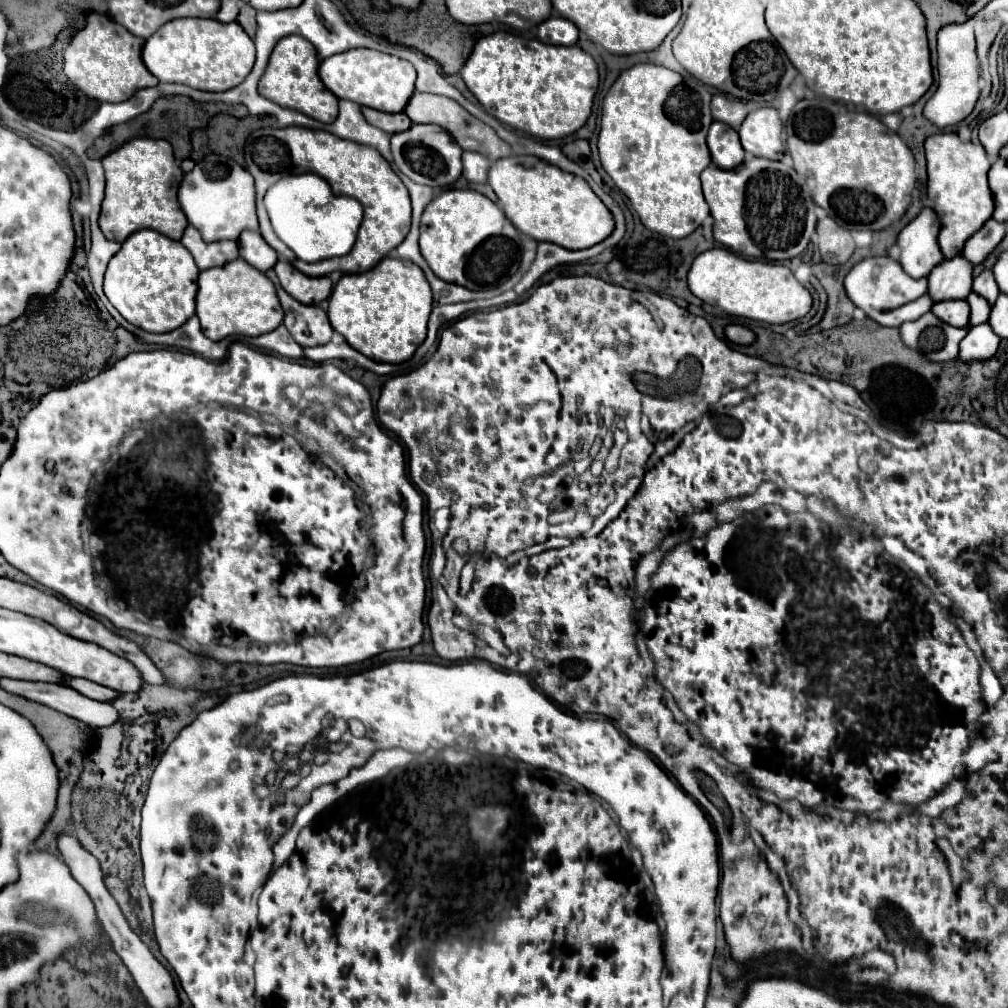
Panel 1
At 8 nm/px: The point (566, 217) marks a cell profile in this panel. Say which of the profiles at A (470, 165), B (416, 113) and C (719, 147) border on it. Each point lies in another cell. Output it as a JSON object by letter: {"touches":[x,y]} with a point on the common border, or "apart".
{"A":{"touches":[487,172]},"B":{"touches":[500,158]},"C":"apart"}

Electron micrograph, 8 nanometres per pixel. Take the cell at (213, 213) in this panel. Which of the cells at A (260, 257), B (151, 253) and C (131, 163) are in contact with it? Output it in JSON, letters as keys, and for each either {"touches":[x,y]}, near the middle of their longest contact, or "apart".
{"A":{"touches":[245,230]},"B":"apart","C":{"touches":[178,201]}}

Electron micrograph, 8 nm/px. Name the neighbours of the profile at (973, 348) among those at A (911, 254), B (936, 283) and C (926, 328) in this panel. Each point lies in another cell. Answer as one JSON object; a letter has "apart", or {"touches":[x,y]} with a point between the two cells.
{"A":"apart","B":"apart","C":{"touches":[959,343]}}

